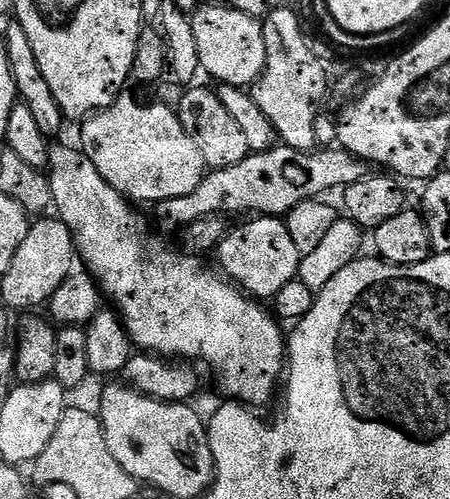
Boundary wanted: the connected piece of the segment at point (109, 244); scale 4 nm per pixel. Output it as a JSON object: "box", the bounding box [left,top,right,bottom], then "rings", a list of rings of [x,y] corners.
{"box":[48,147,288,406],"rings":[[[51,147],[48,175],[57,219],[65,222],[74,236],[77,255],[81,263],[82,260],[86,263],[83,264],[85,271],[97,281],[101,295],[114,299],[113,307],[125,320],[135,345],[143,353],[157,354],[162,358],[185,358],[190,362],[203,360],[218,375],[219,386],[230,395],[227,397],[247,406],[268,403],[274,391],[277,388],[279,391],[288,360],[288,340],[284,332],[282,336],[283,325],[269,312],[270,317],[257,299],[248,298],[247,293],[219,275],[213,267],[205,268],[199,257],[191,254],[176,256],[164,241],[154,236],[146,240],[146,220],[134,209],[137,207],[111,184],[104,182],[100,170],[96,170],[77,147]]]}

